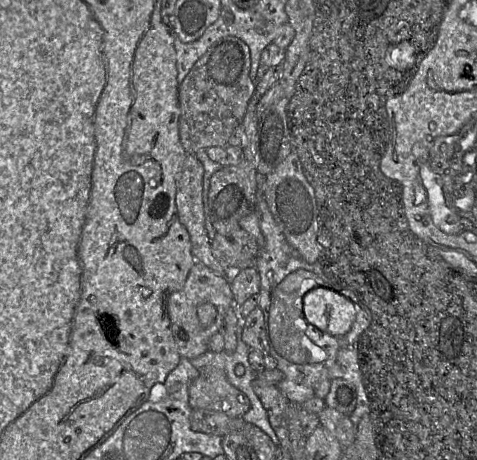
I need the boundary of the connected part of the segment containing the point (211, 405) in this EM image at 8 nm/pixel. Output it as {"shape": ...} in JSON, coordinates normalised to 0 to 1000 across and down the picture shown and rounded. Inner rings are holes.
{"shape":[[[423,802],[396,841],[403,889],[465,896],[482,907],[507,907],[522,887],[520,863],[491,841],[465,802]]]}

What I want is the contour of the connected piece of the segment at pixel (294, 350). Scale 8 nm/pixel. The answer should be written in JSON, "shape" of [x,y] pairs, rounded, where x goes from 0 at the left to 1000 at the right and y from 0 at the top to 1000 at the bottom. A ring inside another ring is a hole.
{"shape":[[[543,376],[537,378],[541,437],[535,457],[543,470],[553,533],[541,543],[532,578],[545,600],[541,665],[553,687],[564,772],[579,783],[579,800],[595,811],[595,822],[581,841],[608,874],[631,883],[639,872],[660,861],[660,841],[669,830],[706,822],[727,826],[748,846],[748,883],[732,904],[738,917],[748,924],[757,909],[771,902],[776,893],[776,876],[751,783],[751,741],[780,700],[776,678],[738,630],[713,630],[709,635],[736,652],[748,672],[744,698],[725,728],[698,733],[644,698],[635,680],[637,641],[662,624],[686,622],[686,613],[679,604],[671,561],[665,570],[648,574],[602,526],[553,430],[556,385]]]}

